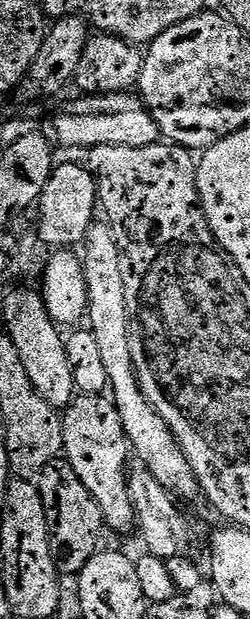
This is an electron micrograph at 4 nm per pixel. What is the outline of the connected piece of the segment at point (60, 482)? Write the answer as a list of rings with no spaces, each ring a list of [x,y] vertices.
[[[64,459],[52,461],[39,478],[39,488],[43,499],[43,511],[47,515],[49,528],[49,546],[53,562],[62,578],[72,578],[80,573],[81,568],[99,552],[97,545],[101,533],[106,532],[105,520],[99,511],[99,503],[91,499],[91,491],[79,483],[79,475]]]

